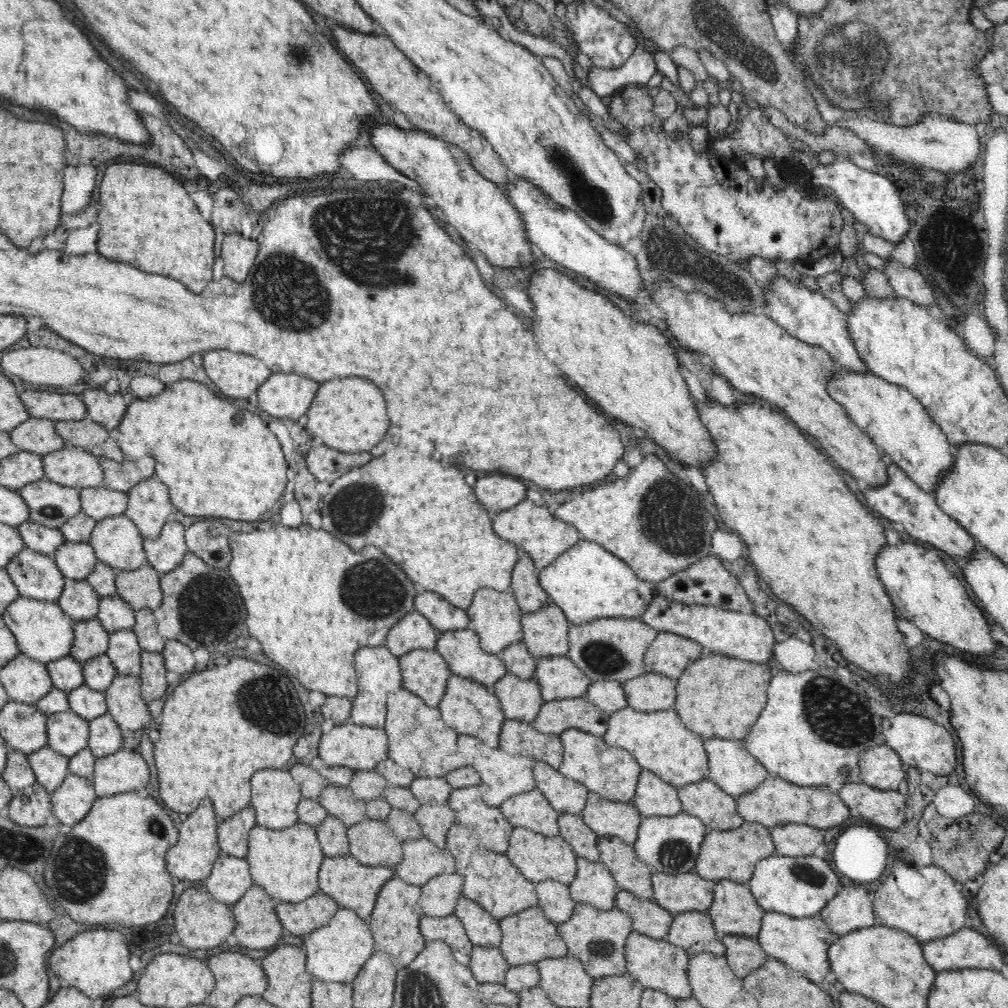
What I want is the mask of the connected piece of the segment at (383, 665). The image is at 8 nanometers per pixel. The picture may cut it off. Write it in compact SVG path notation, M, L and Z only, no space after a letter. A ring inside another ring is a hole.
M385 645L358 648L354 652L355 669L358 675L358 692L352 698L352 712L350 722L365 727L380 728L384 725L387 712L386 700L391 692L402 688L402 675L400 661Z

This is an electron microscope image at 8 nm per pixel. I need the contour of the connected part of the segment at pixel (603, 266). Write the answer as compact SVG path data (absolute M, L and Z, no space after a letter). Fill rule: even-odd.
M510 175L511 179L505 184L505 195L511 200L511 203L515 206L515 210L519 212L519 215L524 221L527 237L536 244L540 250L545 254L546 259L552 259L558 264L558 268L567 271L571 275L582 275L586 280L592 280L594 284L597 284L600 288L609 290L612 294L617 294L625 300L636 301L636 295L645 290L643 280L641 279L640 272L637 267L637 262L634 255L627 251L625 246L620 246L604 239L602 235L598 234L593 228L590 228L580 215L576 215L574 211L554 203L544 191L540 191L540 188L536 185L522 179L518 175Z

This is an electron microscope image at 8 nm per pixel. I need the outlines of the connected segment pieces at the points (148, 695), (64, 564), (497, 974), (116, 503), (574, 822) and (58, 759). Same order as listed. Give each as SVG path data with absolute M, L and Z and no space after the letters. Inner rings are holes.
M143 651L140 654L140 693L147 702L158 700L166 694L168 690L168 680L166 680L166 665L164 665L164 655L162 653Z
M64 542L52 556L66 579L88 578L88 574L92 574L94 566L99 562L90 543Z
M474 945L469 968L479 986L484 983L503 984L511 965L498 947Z
M100 487L80 489L80 503L84 514L97 522L110 516L118 516L126 512L129 494Z
M559 814L558 828L562 838L576 851L576 856L589 861L598 861L600 851L596 834L583 820L582 816L575 814Z
M49 746L28 754L26 758L36 775L37 782L44 786L50 794L70 773L68 772L69 757L52 750Z

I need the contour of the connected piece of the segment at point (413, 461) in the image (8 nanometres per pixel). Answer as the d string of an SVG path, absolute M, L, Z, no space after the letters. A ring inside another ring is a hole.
M424 436L404 438L400 446L388 448L384 456L374 457L374 460L365 466L350 470L345 476L329 484L322 493L321 501L318 502L318 512L322 517L322 530L350 544L356 552L368 544L378 546L388 558L392 558L406 572L406 576L414 584L424 586L425 591L436 592L452 605L466 611L473 602L476 592L481 589L511 590L512 568L518 562L520 554L512 542L496 535L493 530L492 515L478 502L474 488L466 484L464 476L456 474L454 468L456 464L448 460L444 462L444 458L442 462L434 460L432 456L436 452L434 448L436 446L430 440L424 440ZM422 458L424 460L428 458L430 466L422 464Z

